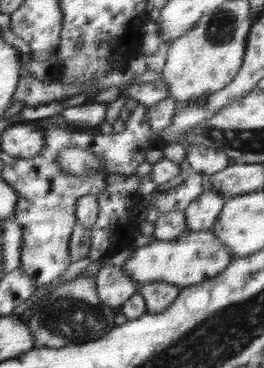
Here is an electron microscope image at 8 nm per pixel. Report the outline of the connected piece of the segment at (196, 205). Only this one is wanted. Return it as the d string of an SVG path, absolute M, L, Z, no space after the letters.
M209 175L205 176L205 185L203 192L195 199L185 210L185 219L187 219L187 231L209 230L219 218L219 212L223 210L228 197L211 189L209 185Z

